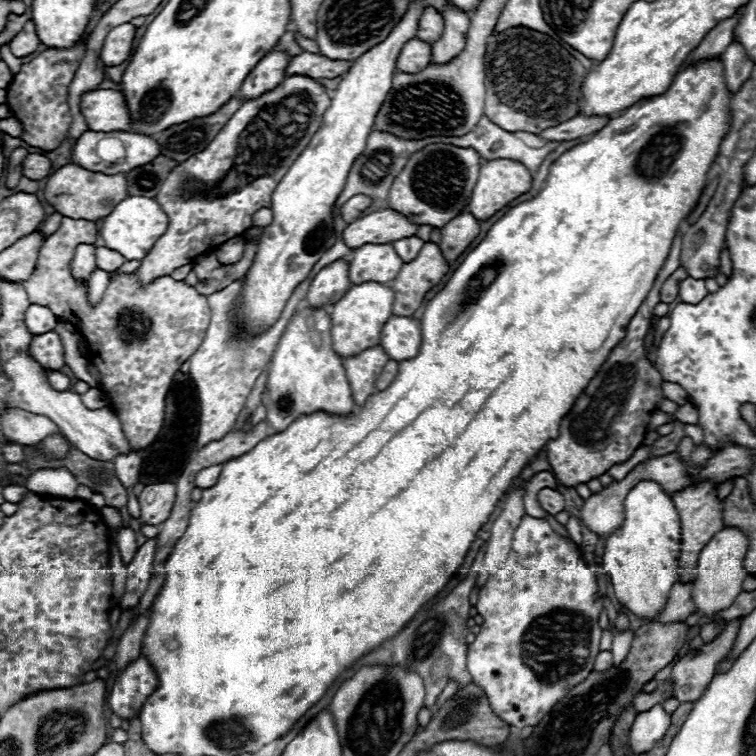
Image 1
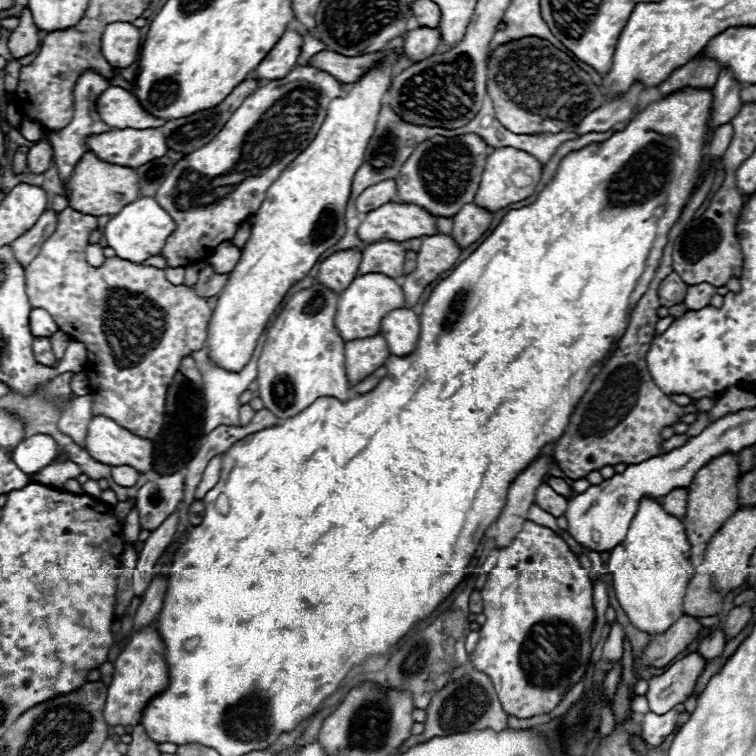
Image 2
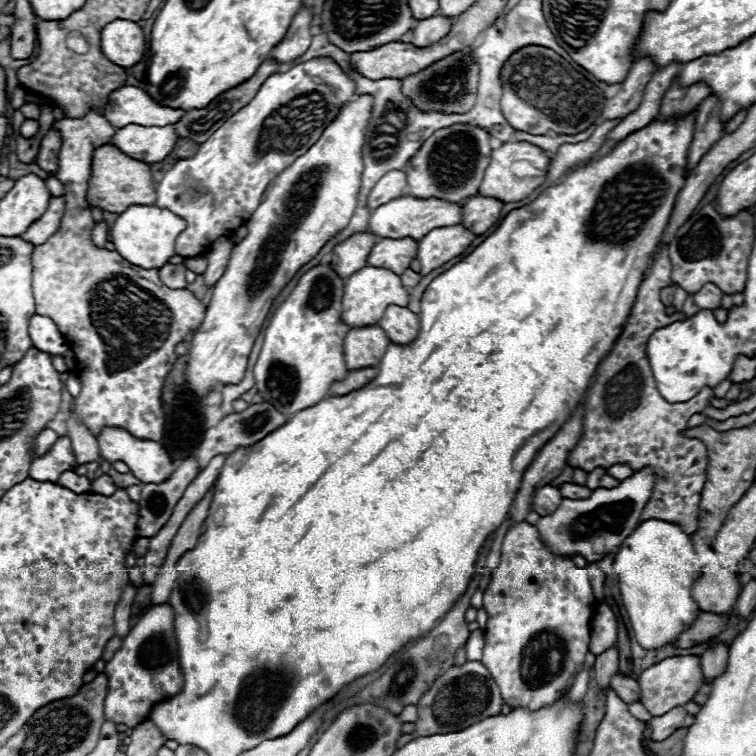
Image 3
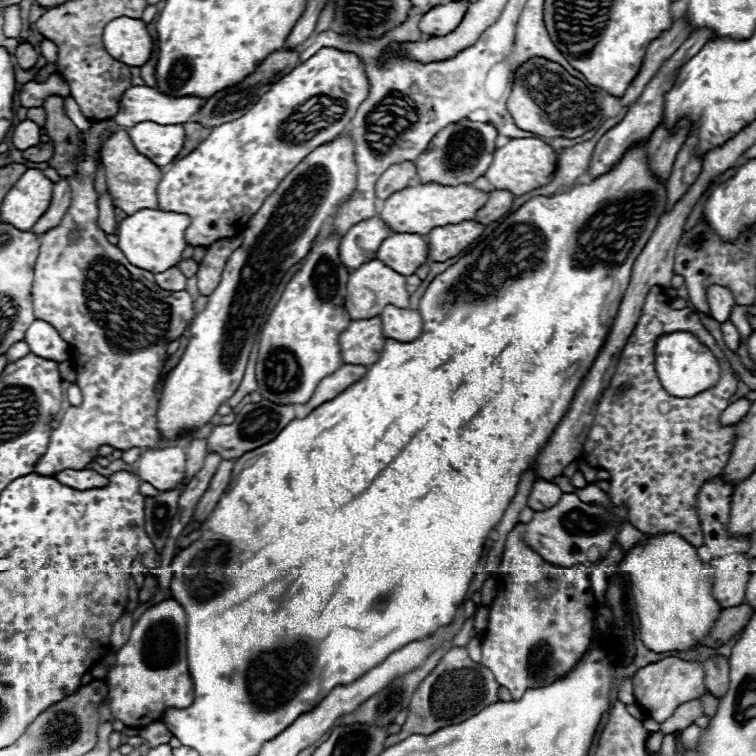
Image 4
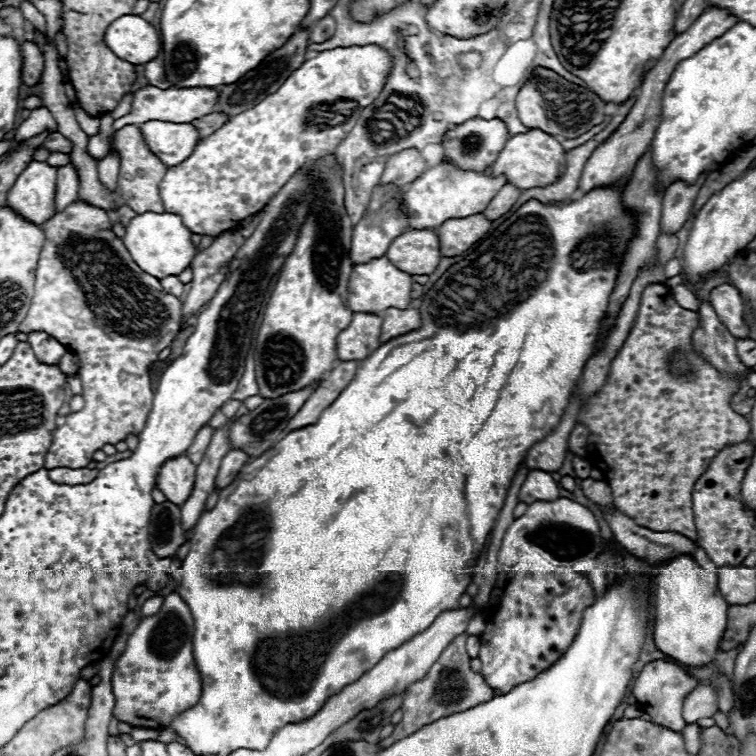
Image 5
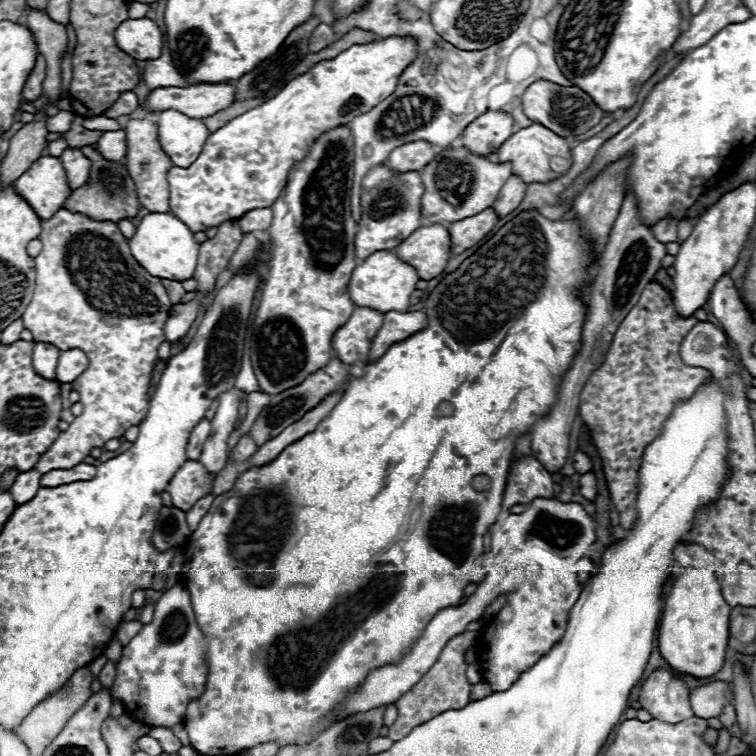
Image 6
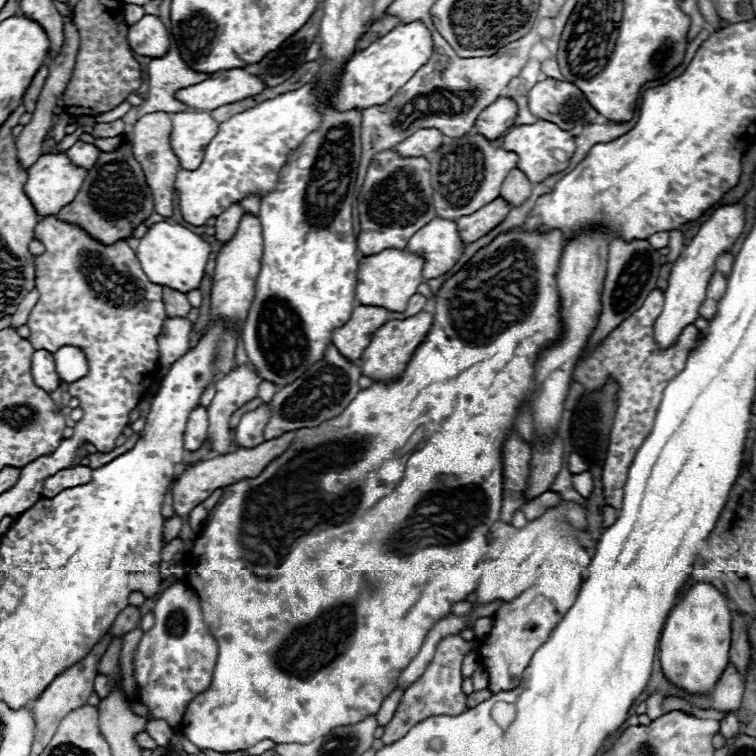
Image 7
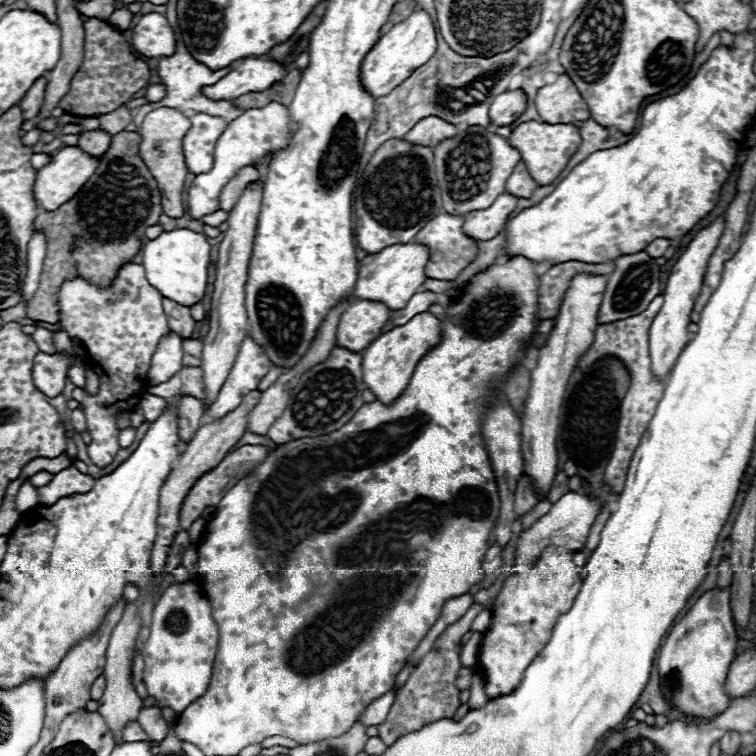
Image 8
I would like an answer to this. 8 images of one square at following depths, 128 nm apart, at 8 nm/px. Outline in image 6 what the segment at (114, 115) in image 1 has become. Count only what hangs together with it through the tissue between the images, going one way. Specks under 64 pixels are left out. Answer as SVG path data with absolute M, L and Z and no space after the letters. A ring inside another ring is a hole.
M198 84L186 88L156 88L148 94L142 108L146 112L178 110L188 118L206 118L234 102L234 84ZM106 116L88 118L88 120L84 120L84 126L86 126L88 130L120 130L120 128L122 128L122 126L118 124L118 120L106 118Z

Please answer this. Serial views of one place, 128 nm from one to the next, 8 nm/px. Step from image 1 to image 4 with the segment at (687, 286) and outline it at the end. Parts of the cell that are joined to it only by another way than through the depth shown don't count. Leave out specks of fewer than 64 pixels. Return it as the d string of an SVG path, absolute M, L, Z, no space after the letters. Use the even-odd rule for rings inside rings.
M718 284L708 288L706 300L708 300L708 306L710 306L710 314L718 322L726 322L728 316L730 316L732 306L736 304L734 298L732 298L732 292L728 288L724 288L724 286L718 286Z

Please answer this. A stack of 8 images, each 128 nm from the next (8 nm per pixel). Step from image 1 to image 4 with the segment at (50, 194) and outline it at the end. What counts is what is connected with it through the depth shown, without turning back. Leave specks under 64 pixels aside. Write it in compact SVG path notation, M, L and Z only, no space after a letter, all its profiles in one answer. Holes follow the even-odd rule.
M124 130L112 134L104 142L104 146L100 150L100 164L104 166L106 186L112 196L112 204L116 208L120 208L126 214L134 214L142 208L158 208L156 186L162 178L162 170L152 160L148 160L146 156L136 152L136 148L132 146L132 142Z

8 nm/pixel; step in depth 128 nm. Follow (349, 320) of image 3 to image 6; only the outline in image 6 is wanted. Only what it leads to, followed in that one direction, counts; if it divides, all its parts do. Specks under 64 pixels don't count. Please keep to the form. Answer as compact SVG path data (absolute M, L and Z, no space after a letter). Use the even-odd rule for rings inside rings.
M380 250L370 254L366 260L358 260L350 278L348 294L356 306L374 306L374 310L406 310L410 306L410 294L416 290L418 272L404 264L394 252Z

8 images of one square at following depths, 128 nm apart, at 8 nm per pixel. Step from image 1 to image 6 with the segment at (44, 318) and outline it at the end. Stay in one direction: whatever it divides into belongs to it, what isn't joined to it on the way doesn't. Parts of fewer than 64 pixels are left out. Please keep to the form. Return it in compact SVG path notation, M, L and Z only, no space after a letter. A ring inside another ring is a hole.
M34 342L34 354L32 354L32 362L34 362L34 370L38 370L38 374L42 374L44 378L56 378L56 364L60 358L60 350L56 346L50 346L48 342Z

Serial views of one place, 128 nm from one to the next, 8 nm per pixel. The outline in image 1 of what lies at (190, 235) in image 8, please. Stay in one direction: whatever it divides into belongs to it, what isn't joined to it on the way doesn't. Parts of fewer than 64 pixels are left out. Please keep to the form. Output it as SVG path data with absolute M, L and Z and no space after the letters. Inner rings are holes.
M128 196L108 216L102 218L98 232L106 248L120 252L126 260L142 260L150 252L154 242L166 232L166 228L168 228L168 216L154 198Z

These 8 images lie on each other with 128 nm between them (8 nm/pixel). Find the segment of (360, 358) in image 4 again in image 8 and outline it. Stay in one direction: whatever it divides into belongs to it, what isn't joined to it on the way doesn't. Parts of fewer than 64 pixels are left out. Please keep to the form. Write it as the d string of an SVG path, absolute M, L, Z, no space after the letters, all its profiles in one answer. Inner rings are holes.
M356 300L342 312L338 320L338 346L354 352L366 350L366 346L382 332L384 324L390 318L390 312L392 310L382 302Z

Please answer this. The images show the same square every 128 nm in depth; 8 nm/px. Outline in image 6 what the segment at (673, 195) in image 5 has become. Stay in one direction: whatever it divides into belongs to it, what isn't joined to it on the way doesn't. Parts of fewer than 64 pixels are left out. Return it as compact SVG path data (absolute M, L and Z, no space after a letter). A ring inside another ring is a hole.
M666 216L666 218L662 218L662 222L654 224L654 236L662 244L674 242L676 240L676 232L678 232L678 220L672 218L672 216Z

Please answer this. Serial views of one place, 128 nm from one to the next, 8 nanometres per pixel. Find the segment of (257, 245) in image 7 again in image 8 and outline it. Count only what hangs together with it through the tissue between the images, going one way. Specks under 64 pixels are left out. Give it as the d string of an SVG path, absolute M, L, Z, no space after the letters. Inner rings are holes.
M252 182L254 186L250 190L244 190L234 210L228 214L228 230L224 232L224 240L218 248L218 262L216 262L216 282L214 282L214 294L210 302L210 330L204 338L204 350L202 350L202 364L204 370L204 382L206 382L206 400L204 408L216 398L220 386L224 384L230 366L236 360L236 354L240 350L242 340L248 334L248 314L246 314L246 278L248 278L248 266L250 266L250 254L254 246L254 234L258 228L258 214L260 214L260 202L262 202L262 186L258 182Z

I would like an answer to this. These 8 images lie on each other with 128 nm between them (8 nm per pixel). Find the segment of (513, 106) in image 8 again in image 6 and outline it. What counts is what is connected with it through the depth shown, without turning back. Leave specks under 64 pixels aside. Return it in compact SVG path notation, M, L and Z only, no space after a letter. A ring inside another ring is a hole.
M484 112L462 132L462 142L472 154L490 156L512 134L512 118L506 112Z

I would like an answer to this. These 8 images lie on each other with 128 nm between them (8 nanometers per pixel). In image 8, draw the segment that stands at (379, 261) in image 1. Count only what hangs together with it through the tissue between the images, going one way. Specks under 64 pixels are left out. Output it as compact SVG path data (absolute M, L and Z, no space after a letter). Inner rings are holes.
M440 214L438 218L434 218L434 222L428 222L416 236L412 242L416 244L424 244L428 246L430 250L430 262L426 264L426 276L428 278L436 278L436 280L454 280L460 270L464 266L468 266L476 254L478 254L478 248L476 248L476 240L468 238L464 232L462 232L462 224L464 224L464 218L462 216L452 216L452 214Z

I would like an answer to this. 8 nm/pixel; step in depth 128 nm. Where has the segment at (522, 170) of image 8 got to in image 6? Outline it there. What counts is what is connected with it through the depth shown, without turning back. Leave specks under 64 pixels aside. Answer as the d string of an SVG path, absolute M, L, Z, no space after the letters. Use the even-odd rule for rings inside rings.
M510 176L502 186L496 202L492 204L494 210L498 210L498 218L504 218L512 210L516 210L518 204L524 200L524 194L526 194L526 184L518 176Z

